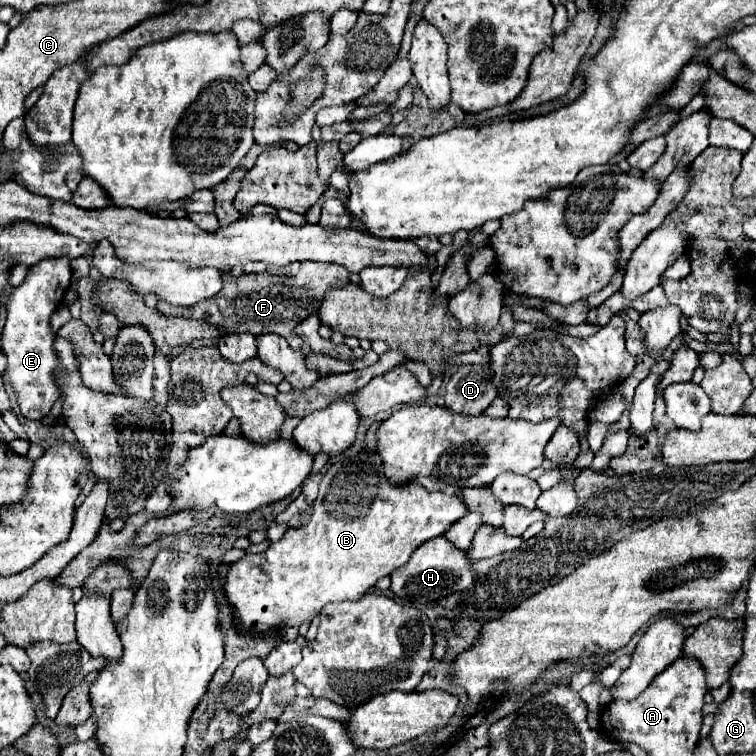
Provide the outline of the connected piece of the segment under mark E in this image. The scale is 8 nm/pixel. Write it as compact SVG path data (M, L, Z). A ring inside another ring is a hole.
M66 256L54 260L40 260L28 270L28 276L16 286L6 302L6 324L2 334L2 350L8 358L8 378L16 392L18 406L28 420L42 420L54 402L60 398L52 376L58 368L58 356L54 352L54 334L50 330L50 316L60 306L70 286L72 270ZM34 388L36 394L34 394Z

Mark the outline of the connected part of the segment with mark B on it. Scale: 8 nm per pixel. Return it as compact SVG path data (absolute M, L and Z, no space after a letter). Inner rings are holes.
M376 452L366 454L364 460L352 458L350 462L334 462L320 482L320 492L308 526L288 530L278 542L270 544L266 552L246 554L228 568L224 592L234 608L234 622L238 630L248 636L280 634L284 640L296 640L300 624L312 622L328 602L358 600L382 576L388 576L392 570L408 562L408 556L412 556L424 540L442 536L450 524L464 514L464 504L460 504L458 496L428 492L418 484L404 484L404 488L390 486L384 480Z

